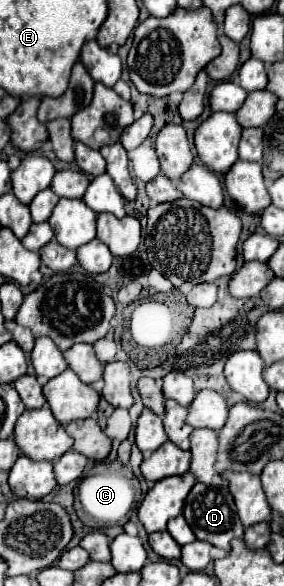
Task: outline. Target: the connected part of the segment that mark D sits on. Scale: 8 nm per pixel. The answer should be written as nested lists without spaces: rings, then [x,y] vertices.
[[[195,483],[191,493],[185,499],[185,507],[183,507],[183,517],[189,523],[189,527],[193,529],[195,537],[201,541],[209,541],[211,545],[229,551],[231,549],[231,539],[233,537],[243,537],[243,525],[237,517],[235,511],[235,503],[233,497],[229,493],[227,487],[209,487],[203,483]]]

